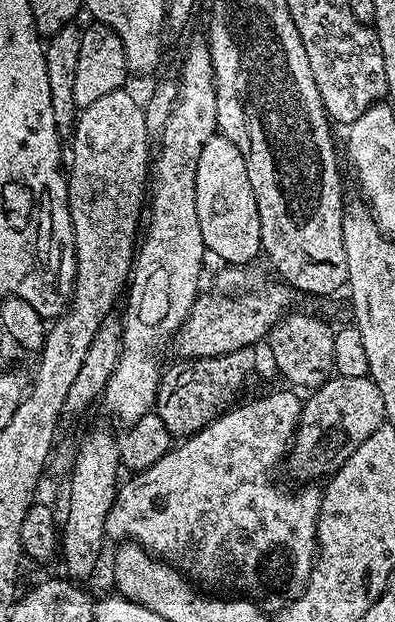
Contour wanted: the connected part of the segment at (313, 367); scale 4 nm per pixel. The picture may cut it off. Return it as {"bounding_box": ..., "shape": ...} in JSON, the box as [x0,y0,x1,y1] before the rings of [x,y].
{"bounding_box":[265,312,335,392],"shape":[[[288,312],[277,323],[265,339],[265,346],[271,349],[271,358],[284,378],[284,383],[298,388],[303,392],[310,392],[322,386],[332,377],[335,365],[333,364],[333,340],[335,330],[327,322],[319,318],[310,318],[307,314]]]}

